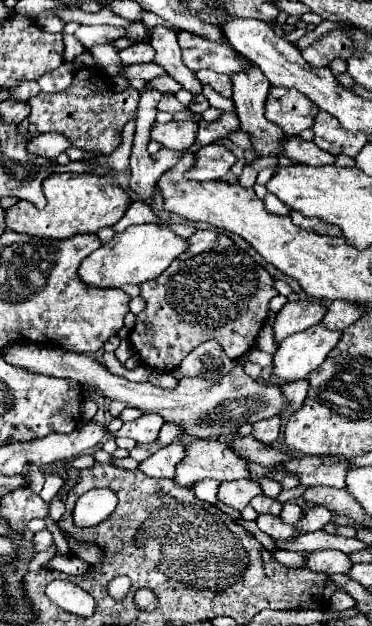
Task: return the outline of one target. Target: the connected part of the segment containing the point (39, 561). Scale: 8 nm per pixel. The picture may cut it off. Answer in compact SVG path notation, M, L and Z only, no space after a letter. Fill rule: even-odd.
M52 546L50 550L46 550L46 552L34 554L34 556L32 556L32 560L30 560L30 564L28 564L28 570L30 570L30 572L40 570L40 568L44 566L44 560L48 560L48 558L52 558L52 556L54 556L54 546Z

